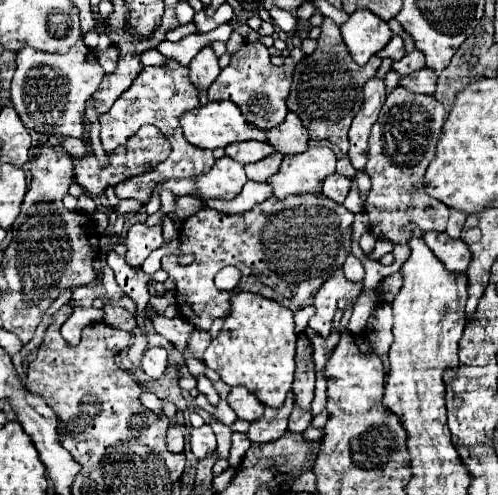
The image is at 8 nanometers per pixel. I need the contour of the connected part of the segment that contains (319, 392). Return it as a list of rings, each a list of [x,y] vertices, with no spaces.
[[[325,369],[316,373],[315,397],[311,404],[311,412],[313,416],[318,415],[326,408],[327,404],[327,381],[325,378]]]

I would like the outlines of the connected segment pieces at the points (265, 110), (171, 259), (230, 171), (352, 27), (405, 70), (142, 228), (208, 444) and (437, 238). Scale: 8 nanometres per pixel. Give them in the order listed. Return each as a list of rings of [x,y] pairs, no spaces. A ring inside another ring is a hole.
[[[245,42],[231,56],[231,64],[225,70],[221,70],[217,80],[211,84],[211,88],[207,90],[207,96],[209,96],[209,100],[231,100],[231,102],[235,102],[243,110],[245,118],[253,120],[253,124],[259,126],[261,130],[277,126],[287,116],[287,104],[285,102],[289,96],[291,76],[293,76],[293,70],[303,56],[305,54],[301,52],[301,48],[297,48],[297,54],[291,52],[291,56],[287,56],[281,66],[275,66],[275,64],[271,64],[269,52],[261,42]]]
[[[323,194],[287,196],[285,200],[277,200],[275,196],[271,196],[265,202],[251,208],[249,212],[241,212],[241,214],[223,214],[223,212],[217,212],[211,208],[199,210],[195,216],[189,216],[183,222],[183,228],[179,234],[181,252],[193,254],[195,260],[189,266],[179,264],[177,256],[163,256],[163,260],[161,260],[163,270],[177,282],[175,296],[177,296],[177,306],[181,308],[181,316],[187,318],[197,330],[209,330],[209,326],[215,318],[225,318],[229,314],[229,298],[233,294],[215,288],[213,278],[221,268],[237,266],[237,264],[245,264],[249,268],[249,272],[247,270],[243,272],[245,276],[249,274],[249,282],[243,280],[239,284],[239,290],[249,290],[249,292],[273,298],[291,310],[299,310],[303,306],[313,304],[317,290],[335,272],[335,268],[343,266],[343,262],[347,260],[347,256],[351,252],[353,218],[355,218],[353,212],[349,212],[343,204],[337,204]],[[273,270],[281,270],[283,274],[277,276],[277,272],[273,272]],[[283,276],[305,276],[305,278],[297,280],[297,282],[289,282]]]
[[[223,156],[215,162],[215,166],[201,174],[191,178],[195,184],[195,196],[201,200],[211,200],[211,198],[221,198],[221,200],[233,200],[243,184],[247,182],[243,164],[235,162],[229,156]]]
[[[355,10],[349,20],[341,24],[341,36],[351,58],[363,66],[391,40],[393,34],[387,22],[375,16],[371,10]]]
[[[413,50],[413,52],[405,54],[401,60],[393,62],[393,70],[397,70],[401,76],[407,76],[415,70],[421,70],[423,66],[425,66],[425,60],[423,60],[421,52],[417,52],[417,50]]]
[[[137,222],[129,228],[127,232],[127,264],[129,266],[141,266],[143,260],[161,244],[165,242],[163,238],[163,226],[147,226],[143,222]]]
[[[203,424],[201,428],[191,430],[191,452],[197,460],[203,460],[215,452],[215,434],[209,424]]]
[[[425,232],[425,244],[451,272],[467,270],[471,262],[471,252],[465,242],[453,240],[445,232]]]

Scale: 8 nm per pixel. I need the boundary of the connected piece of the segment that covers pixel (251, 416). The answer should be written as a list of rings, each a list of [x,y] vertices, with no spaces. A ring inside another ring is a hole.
[[[241,386],[231,388],[227,402],[233,408],[233,412],[237,414],[237,418],[243,418],[247,422],[259,420],[261,412],[265,412],[265,406],[257,400],[257,396],[253,396],[247,388],[241,388]]]

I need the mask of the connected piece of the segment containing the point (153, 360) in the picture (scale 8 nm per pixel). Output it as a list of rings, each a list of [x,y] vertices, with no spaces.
[[[151,348],[151,350],[147,350],[145,356],[143,356],[143,360],[141,360],[141,366],[147,372],[147,376],[161,378],[163,372],[165,372],[165,368],[167,368],[167,364],[169,364],[167,356],[169,354],[167,354],[165,348]]]

